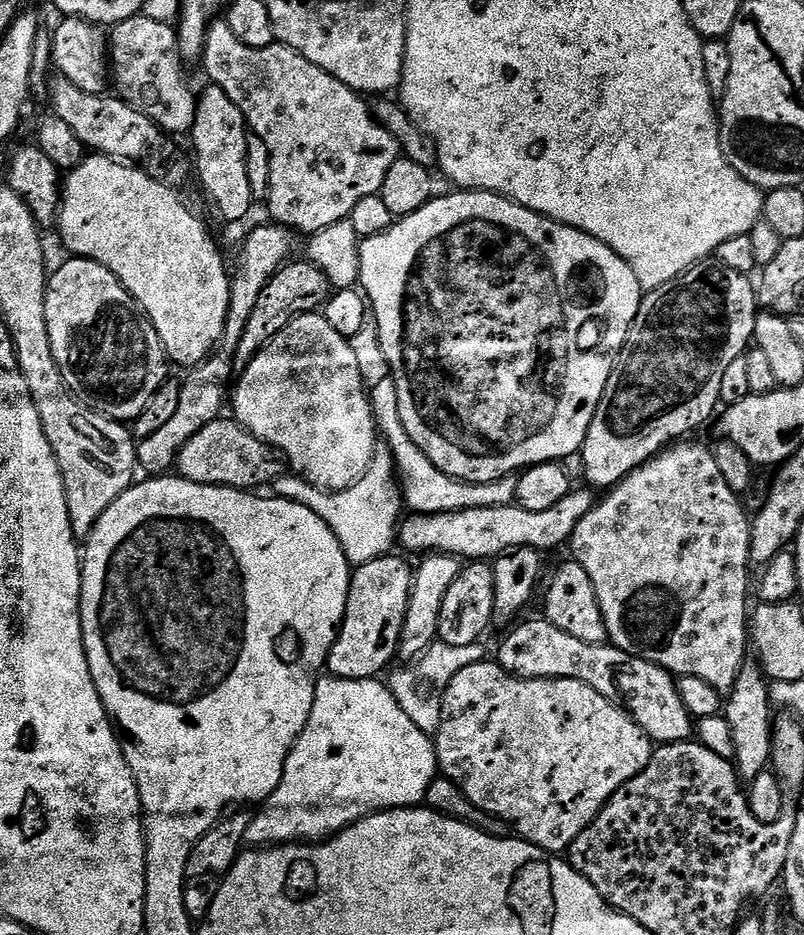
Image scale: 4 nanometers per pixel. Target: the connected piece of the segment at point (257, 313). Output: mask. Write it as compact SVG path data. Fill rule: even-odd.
M301 258L297 264L289 262L277 270L270 282L266 282L262 294L258 294L258 303L250 313L250 322L246 322L246 331L242 333L242 342L238 342L236 347L235 367L244 369L294 318L306 312L315 312L327 304L333 291L333 286L324 271L307 259Z

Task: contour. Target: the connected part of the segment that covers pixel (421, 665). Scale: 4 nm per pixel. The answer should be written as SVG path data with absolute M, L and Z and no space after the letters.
M437 640L423 652L416 661L409 663L404 668L398 669L388 685L395 696L395 700L423 733L434 736L441 725L442 698L445 697L446 688L454 680L455 674L466 666L477 664L478 661L487 659L486 644L482 642L471 643L470 646L450 646Z

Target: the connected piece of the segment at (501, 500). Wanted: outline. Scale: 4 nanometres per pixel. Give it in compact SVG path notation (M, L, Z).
M390 374L371 385L370 399L372 402L372 417L376 419L376 431L386 443L387 451L392 453L392 460L396 463L396 474L400 478L400 493L404 496L404 506L409 513L421 516L422 514L442 514L443 512L457 512L470 510L482 506L506 506L516 504L518 494L519 475L503 476L494 482L475 484L465 480L455 480L447 476L406 434L406 426L402 426L402 413L398 411L398 386L394 386L394 378Z

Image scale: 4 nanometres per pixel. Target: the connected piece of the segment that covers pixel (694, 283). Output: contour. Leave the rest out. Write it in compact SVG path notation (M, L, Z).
M701 262L683 272L678 278L666 282L666 286L658 286L652 292L644 292L640 301L640 309L634 318L634 322L628 331L628 337L624 343L624 348L618 353L610 374L610 382L606 382L606 390L602 394L602 402L598 402L598 410L594 414L594 422L590 422L588 433L584 439L584 446L579 451L579 456L584 463L583 479L587 481L593 489L611 490L620 481L624 480L635 468L640 468L653 456L664 451L673 442L683 441L691 434L695 428L700 428L712 415L717 415L721 407L720 395L722 394L722 378L726 370L730 367L730 362L734 358L745 355L749 351L754 340L754 326L758 315L758 292L745 273L738 270L730 270L730 266L722 266L719 262Z

